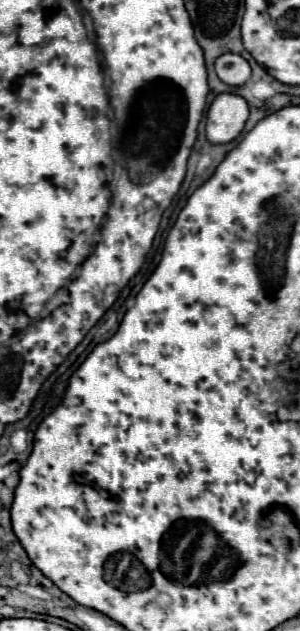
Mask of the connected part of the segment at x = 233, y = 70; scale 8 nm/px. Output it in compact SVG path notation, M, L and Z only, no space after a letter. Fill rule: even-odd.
M233 52L221 54L215 60L215 72L229 86L241 86L251 78L249 62L243 56L233 54Z

